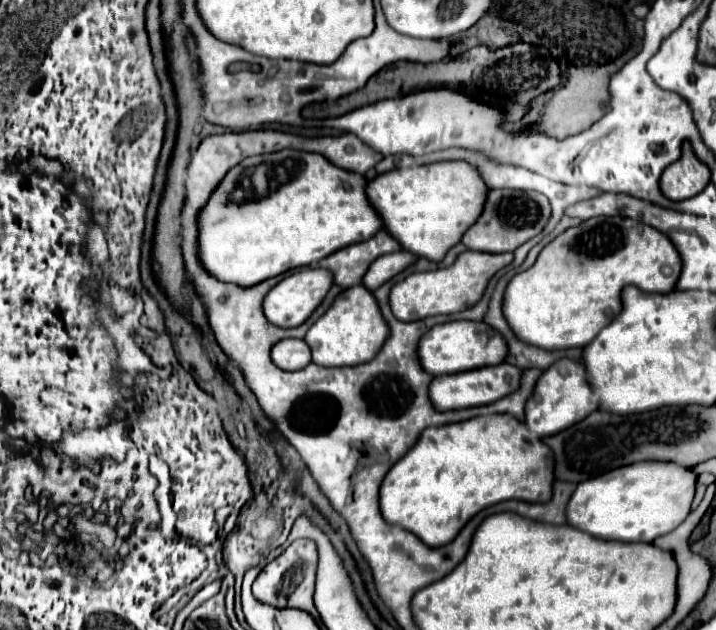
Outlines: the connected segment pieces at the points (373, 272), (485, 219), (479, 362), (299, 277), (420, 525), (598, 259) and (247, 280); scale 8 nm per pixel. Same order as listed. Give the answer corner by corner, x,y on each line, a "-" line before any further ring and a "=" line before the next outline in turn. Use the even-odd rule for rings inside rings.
397,251
397,253
389,253
389,255
383,255
383,257
377,257
369,265
367,273
363,275
361,285
367,287
369,291
375,291
385,281
389,281
393,275
397,275
407,265
411,265
413,261
415,261
415,255
409,255
407,251
=
491,189
487,191
487,199
485,199
479,219
465,231
465,235
461,237
461,243
467,249
485,251
485,253
515,251
519,245
529,241
533,235
541,233
549,215
551,215
549,201
541,193
515,191
515,189
=
449,321
443,325
435,325
429,329
419,345
417,345
417,357
429,375
449,375
449,373
459,373
459,371
469,371
485,365
499,365
503,363
507,355
507,345
503,337
493,331
485,323
475,323
475,321
=
301,269
279,281
263,299
263,313
265,317
269,317
269,323
275,323
275,327
281,329
301,325
315,311
315,307
323,301
325,293
333,285
329,277
329,271
325,269
=
485,415
485,417
473,417
469,421
461,421
461,423
451,423
451,425
441,425
441,427
427,427
421,437
417,439
417,443
407,451
407,455
403,455
383,477
383,483
379,487
379,511
383,515
383,519
389,525
397,525
405,531
411,531
413,535
417,535
427,547
441,547
447,545
449,541
455,539
455,535
459,533
459,529
481,509
495,505
499,501
509,501
509,499
519,499
519,501
529,501
529,503
547,503
551,499
551,483
553,483
553,457
551,451
547,447
543,447
541,439
529,431
529,427
525,423
515,421
511,415
=
593,217
575,227
569,227
549,245
543,247
533,267
511,277
503,295
503,315
511,331
523,343
541,347
545,351
559,351
571,347
585,347
593,337
609,325
621,311
621,289
635,285
645,293
669,293
679,279
681,259
673,243
657,229
627,217
=
283,149
247,157
221,179
197,215
197,259
223,283
253,287
295,267
307,267
333,251
365,241
381,229
381,219
365,195
365,177
331,165
323,155

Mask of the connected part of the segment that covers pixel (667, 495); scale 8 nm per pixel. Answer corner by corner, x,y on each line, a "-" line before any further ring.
641,461
613,469
577,485
565,509
567,525
605,541
653,543
689,515
695,481
697,475
677,463

